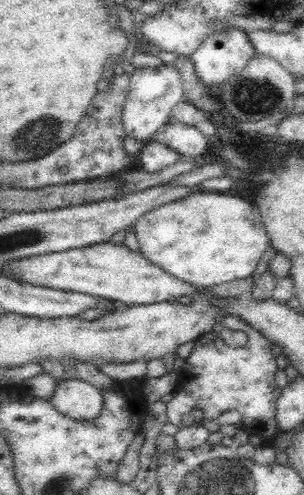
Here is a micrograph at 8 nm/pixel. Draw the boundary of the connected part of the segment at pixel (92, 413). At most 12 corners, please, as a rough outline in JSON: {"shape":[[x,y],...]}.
{"shape":[[65,379],[49,402],[65,418],[91,422],[103,395],[83,379]]}

